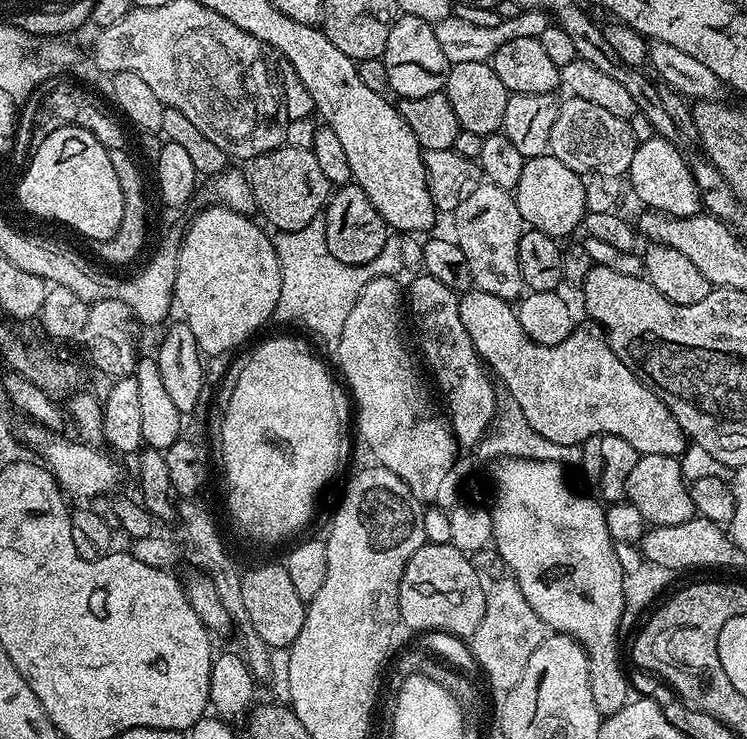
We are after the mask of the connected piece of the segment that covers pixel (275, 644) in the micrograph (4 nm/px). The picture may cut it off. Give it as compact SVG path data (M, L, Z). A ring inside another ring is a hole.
M283 563L260 564L257 568L243 569L241 575L243 605L250 614L250 622L257 631L258 637L268 645L269 649L287 650L302 634L306 601L298 598L298 590L290 583L290 574Z

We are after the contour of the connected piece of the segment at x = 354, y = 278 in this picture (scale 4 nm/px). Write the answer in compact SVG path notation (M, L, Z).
M323 219L311 220L302 230L281 232L275 237L280 263L280 297L276 303L275 319L289 320L324 340L335 342L342 338L342 326L350 318L350 309L358 302L358 294L376 276L381 275L379 263L347 264L338 262L326 246L326 226Z

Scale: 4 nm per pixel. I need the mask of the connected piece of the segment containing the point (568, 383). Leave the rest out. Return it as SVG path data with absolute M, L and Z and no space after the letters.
M479 290L463 293L460 296L460 313L462 326L466 326L466 334L470 334L476 353L494 373L495 379L508 387L510 400L522 408L527 422L543 437L551 442L583 445L591 436L614 434L618 438L626 438L626 442L630 442L630 446L634 446L634 450L642 456L666 454L678 458L684 453L686 437L682 426L678 426L674 414L670 414L668 407L652 393L652 389L638 380L616 357L599 324L577 323L566 342L558 342L558 346L542 346L534 343L526 330L522 330L515 307L494 294Z

